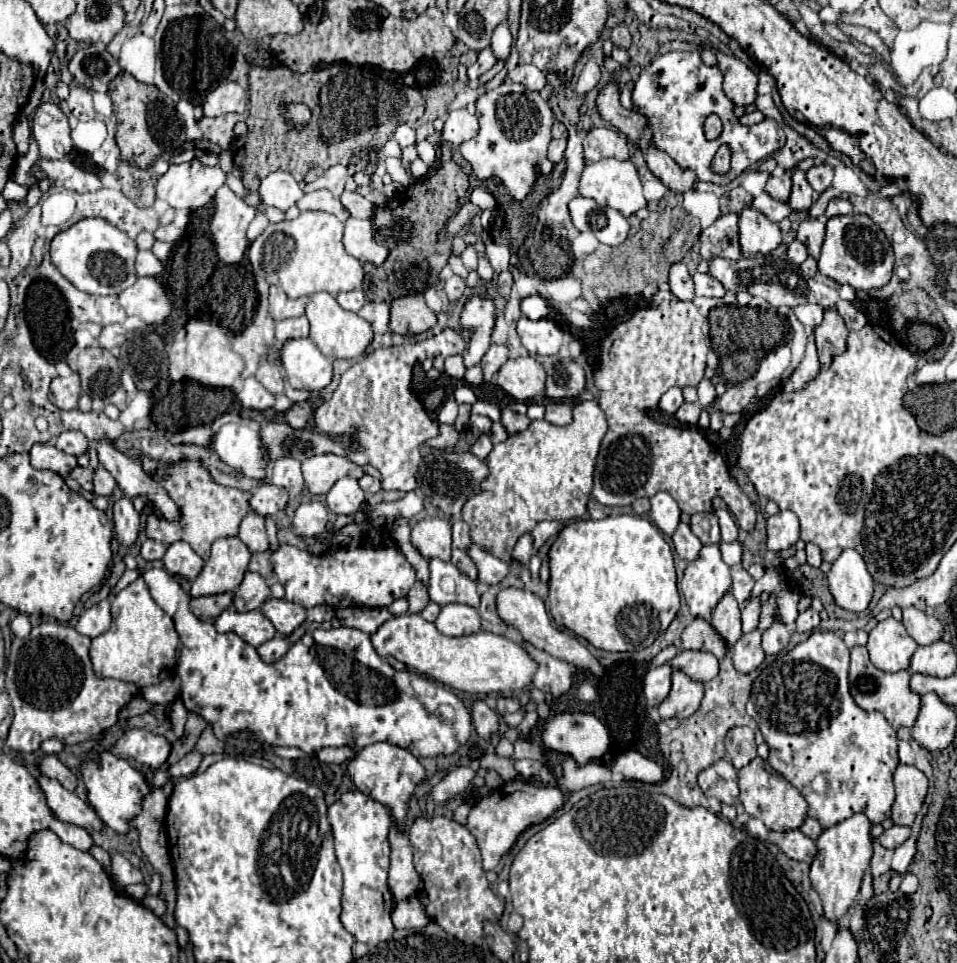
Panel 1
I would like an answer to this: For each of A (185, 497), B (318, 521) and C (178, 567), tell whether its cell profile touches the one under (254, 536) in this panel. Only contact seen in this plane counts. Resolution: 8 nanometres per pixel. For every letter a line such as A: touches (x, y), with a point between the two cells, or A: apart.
A: touches (240, 522)
B: apart
C: apart

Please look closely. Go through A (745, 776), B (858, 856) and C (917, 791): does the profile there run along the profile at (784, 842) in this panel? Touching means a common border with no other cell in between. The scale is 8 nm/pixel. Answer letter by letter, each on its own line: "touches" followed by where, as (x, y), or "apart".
A: touches (784, 831)
B: touches (816, 853)
C: apart

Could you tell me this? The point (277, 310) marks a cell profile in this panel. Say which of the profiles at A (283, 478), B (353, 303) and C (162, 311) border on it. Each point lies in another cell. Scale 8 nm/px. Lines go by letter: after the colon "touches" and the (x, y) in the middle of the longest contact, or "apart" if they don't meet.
A: apart
B: apart
C: apart

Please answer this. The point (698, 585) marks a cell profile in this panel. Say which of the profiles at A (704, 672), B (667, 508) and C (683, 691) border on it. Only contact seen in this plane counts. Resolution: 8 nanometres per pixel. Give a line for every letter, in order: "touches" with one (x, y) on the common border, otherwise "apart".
A: apart
B: apart
C: apart

